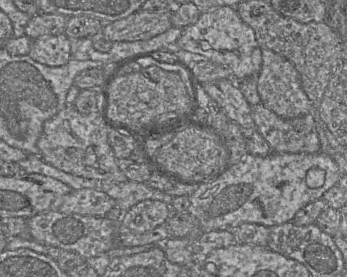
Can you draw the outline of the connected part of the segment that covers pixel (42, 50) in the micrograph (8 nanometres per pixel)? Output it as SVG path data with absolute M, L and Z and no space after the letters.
M65 33L32 40L28 56L47 66L62 66L70 59L71 44Z

